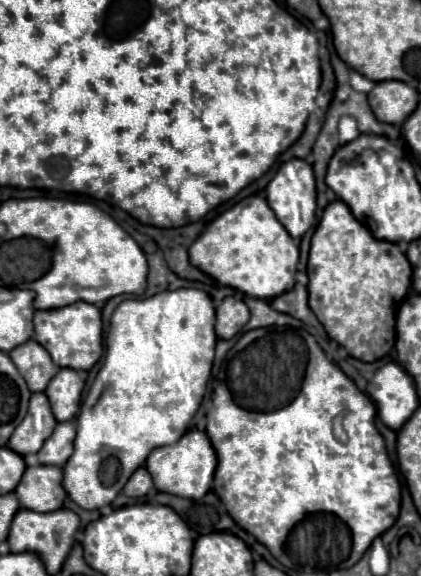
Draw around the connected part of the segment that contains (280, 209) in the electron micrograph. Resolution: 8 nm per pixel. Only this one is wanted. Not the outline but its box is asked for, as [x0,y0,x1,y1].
[266,158,316,240]

